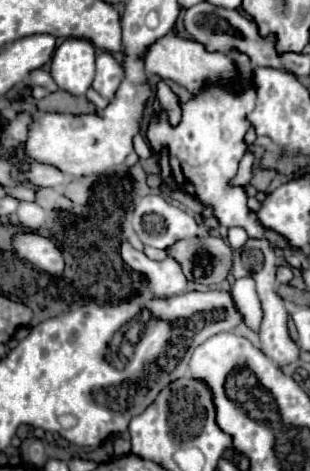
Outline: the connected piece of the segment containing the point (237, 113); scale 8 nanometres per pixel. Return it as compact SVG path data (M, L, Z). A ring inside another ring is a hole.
M233 50L231 60L237 68L237 76L233 80L219 88L203 86L191 100L179 102L181 120L175 126L169 122L167 110L153 114L147 128L147 140L155 156L167 152L171 174L177 186L189 196L197 198L201 204L211 206L215 218L223 226L241 226L251 238L263 238L263 226L259 224L257 214L247 206L245 186L231 186L231 180L237 174L237 166L247 152L245 134L251 124L247 116L255 110L257 102L257 88L253 84L255 70L251 58L245 52Z

